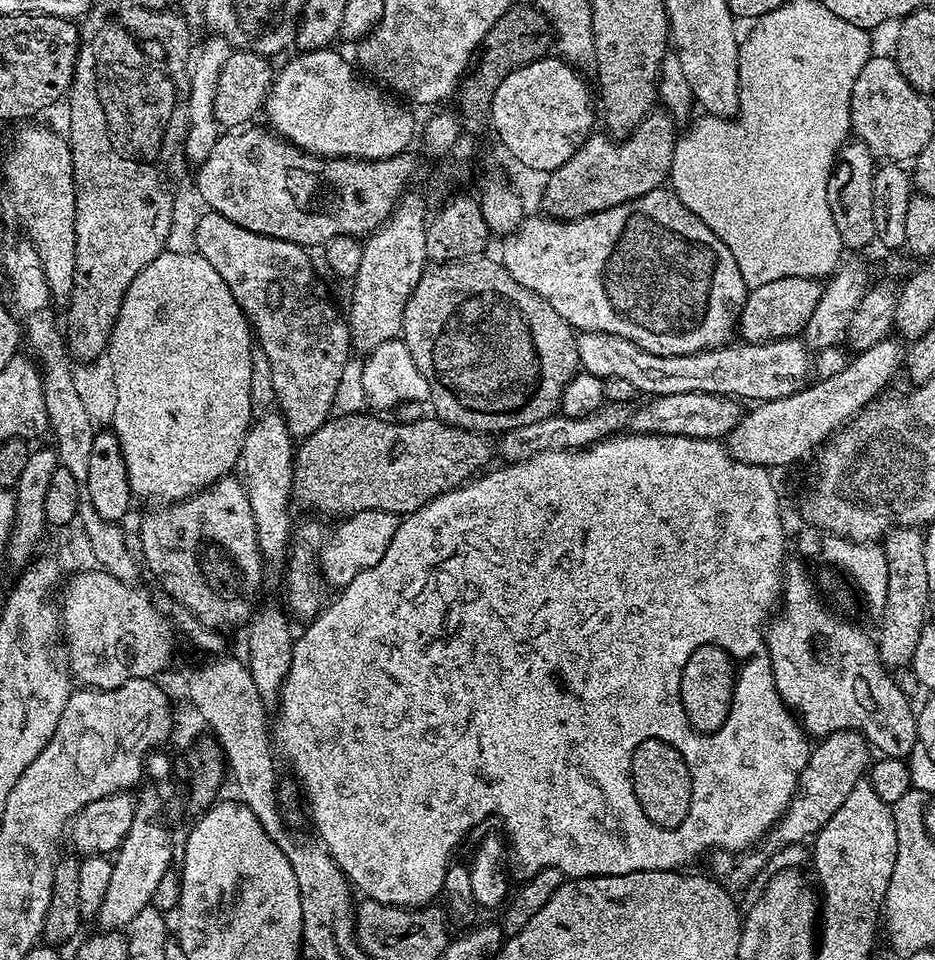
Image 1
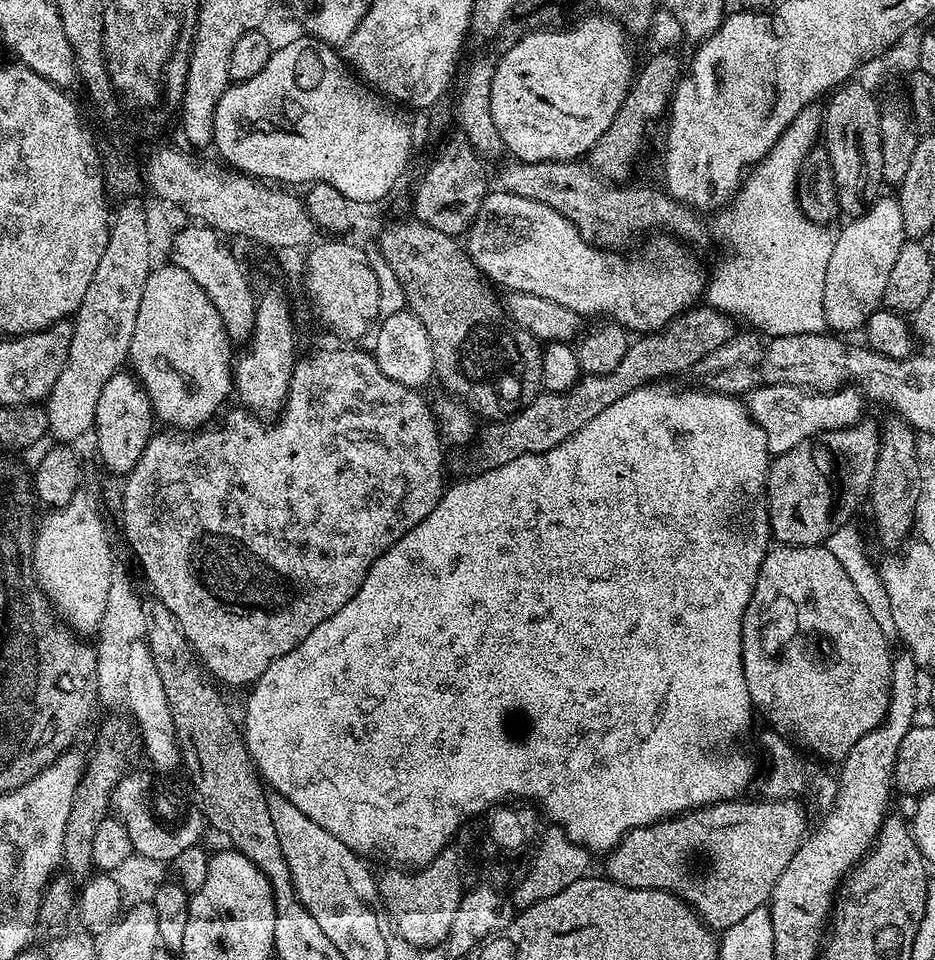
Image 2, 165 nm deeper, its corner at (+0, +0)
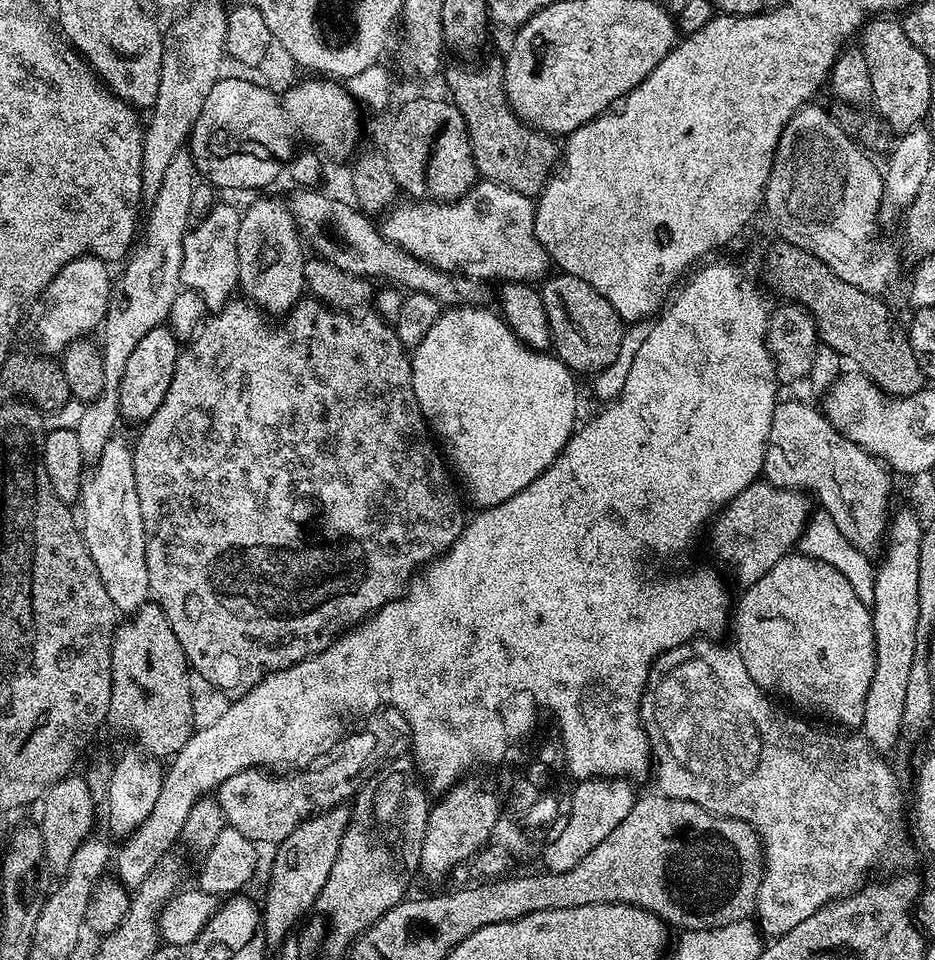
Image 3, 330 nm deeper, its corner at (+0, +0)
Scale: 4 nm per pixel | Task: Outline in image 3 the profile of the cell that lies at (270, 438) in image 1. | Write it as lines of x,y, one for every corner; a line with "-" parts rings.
264,196
241,211
238,226
238,288
261,312
276,318
291,312
306,292
306,254
300,245
299,235
301,233
292,209
285,201
283,204
272,196

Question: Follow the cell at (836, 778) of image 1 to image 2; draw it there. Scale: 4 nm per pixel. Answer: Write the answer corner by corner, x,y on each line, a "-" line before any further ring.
749,798
723,800
717,804
706,804
679,816
670,816
657,824
635,828
627,832
619,844
607,853
603,871
607,879
615,884
631,888
653,888
663,892
673,892
684,903
689,904
713,930
723,930
734,926
734,922
746,918
750,910
765,907
772,899
772,891
782,878
782,870
790,866
790,858
800,848
800,843
810,831
808,812
796,798
774,800
760,798
755,804

